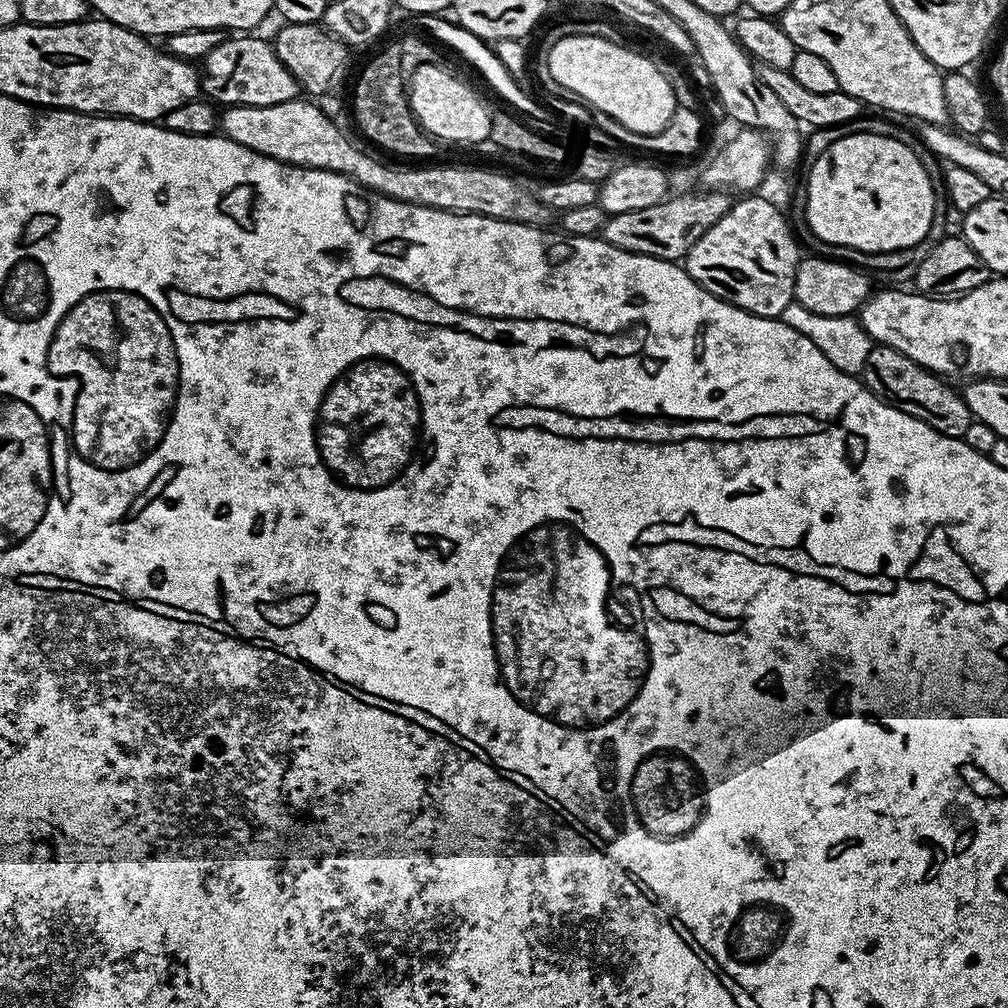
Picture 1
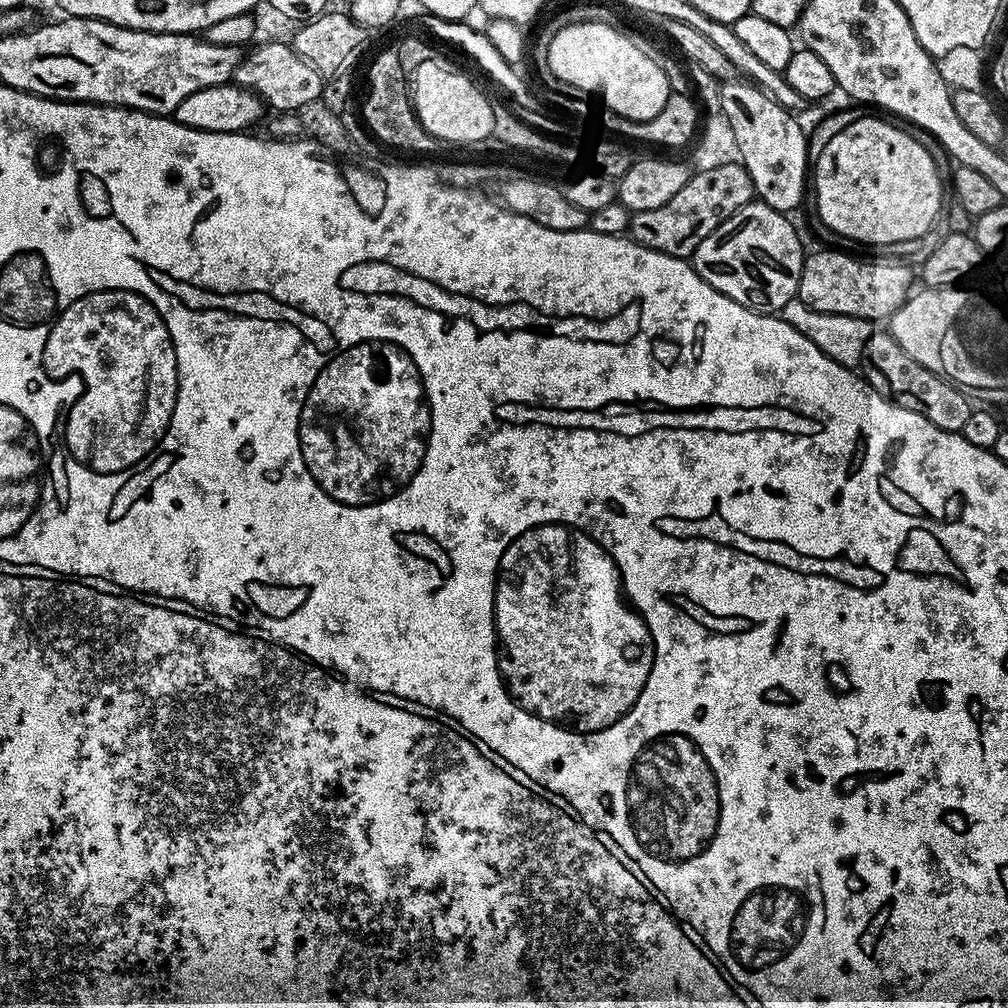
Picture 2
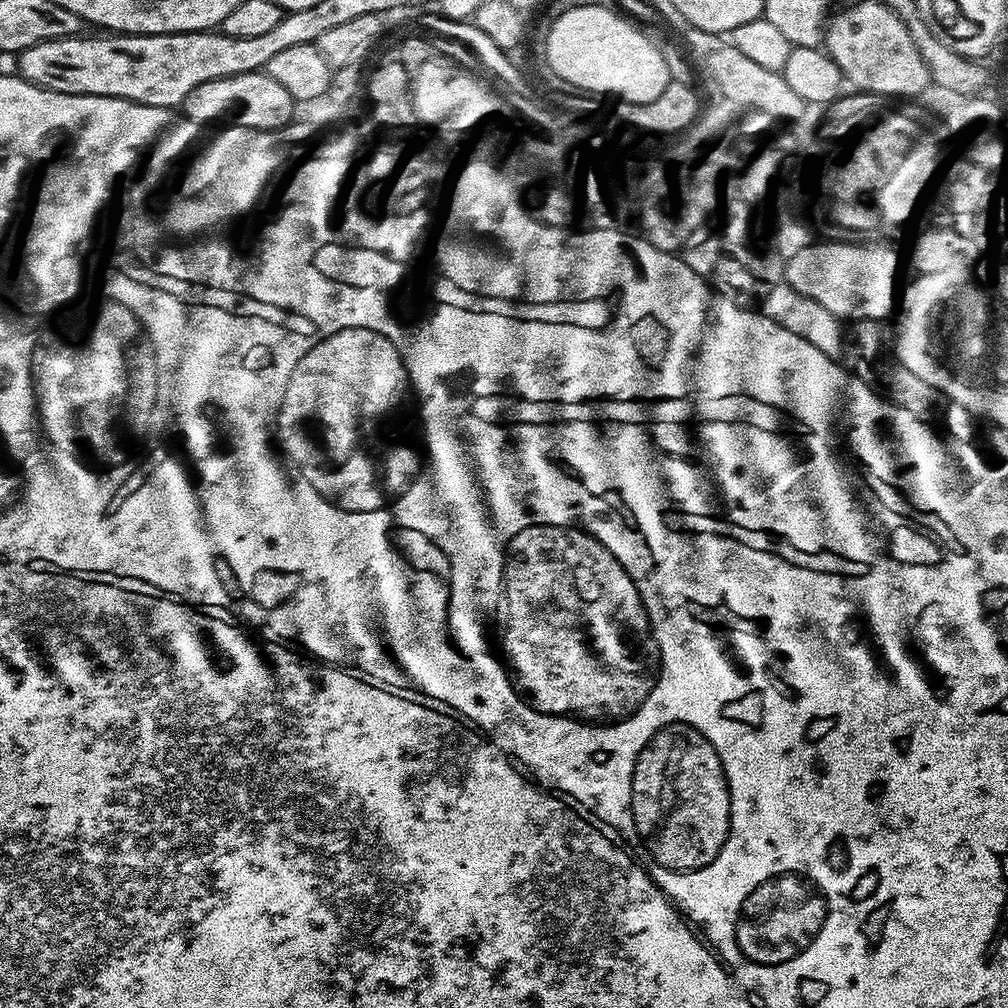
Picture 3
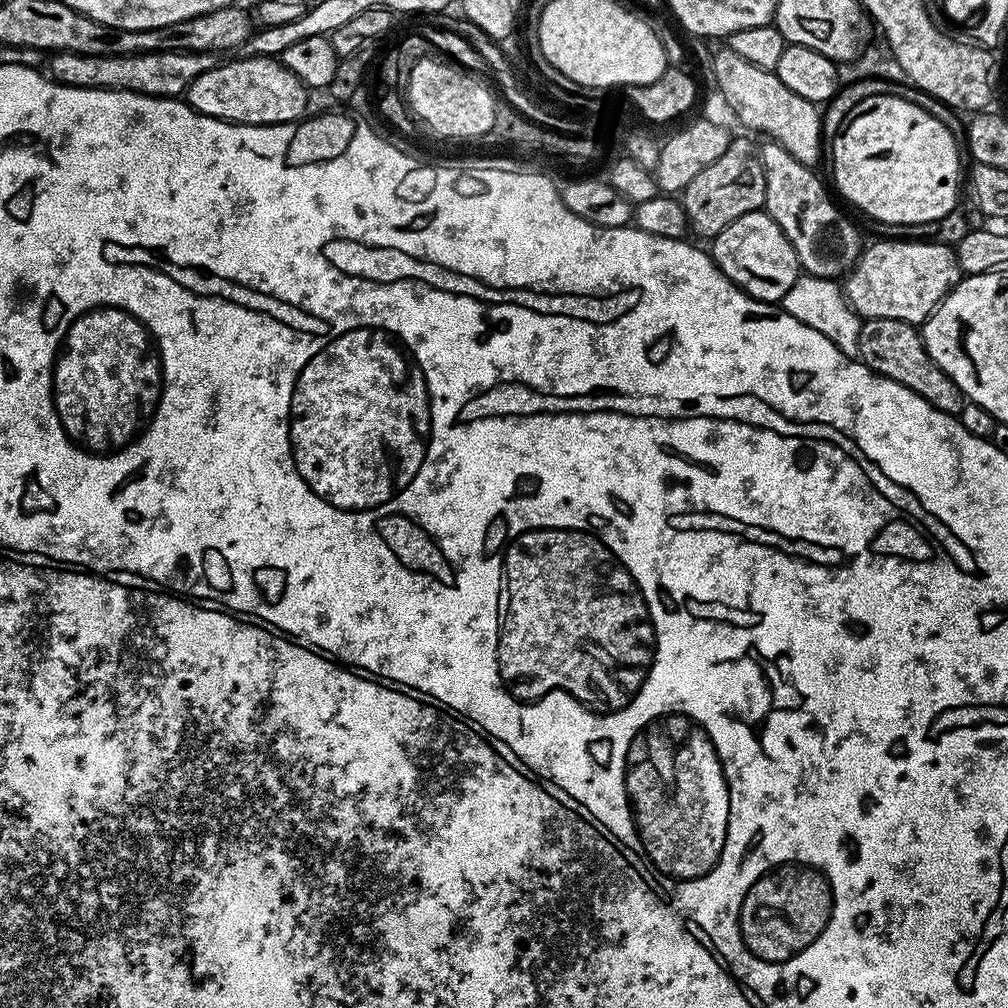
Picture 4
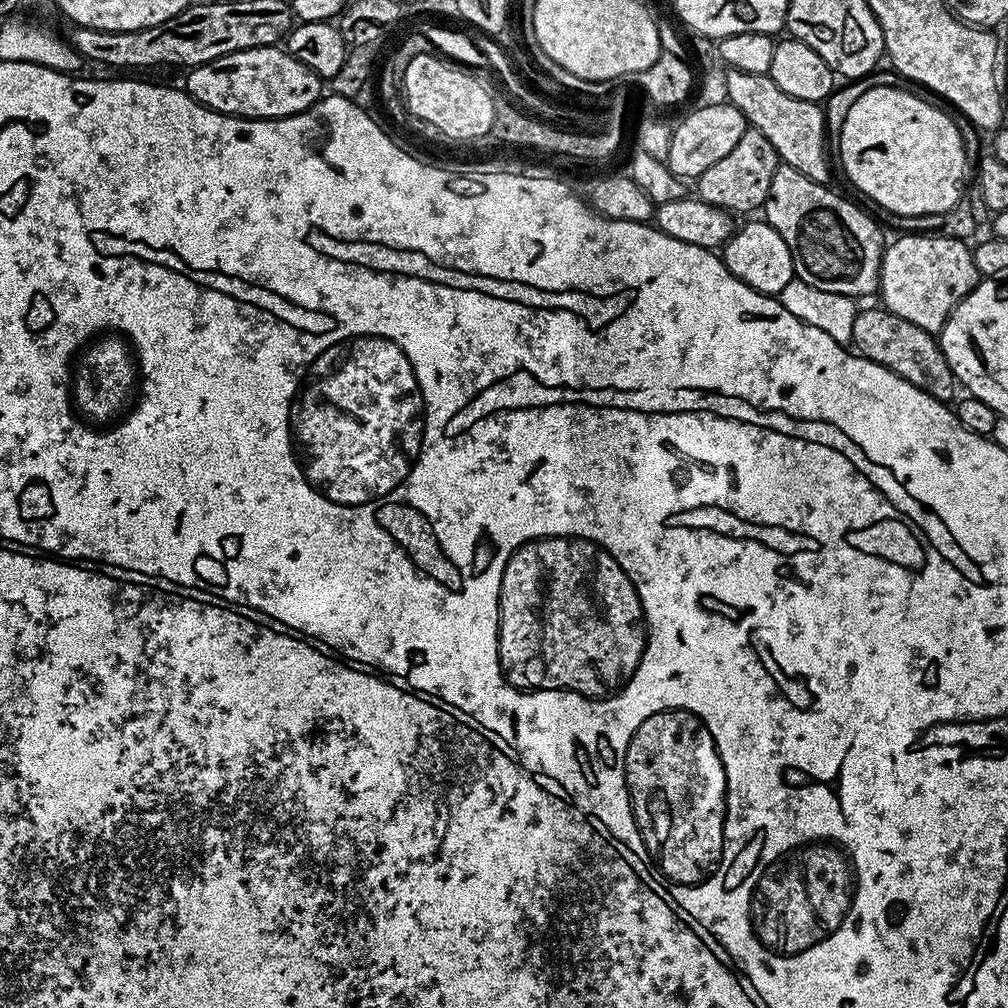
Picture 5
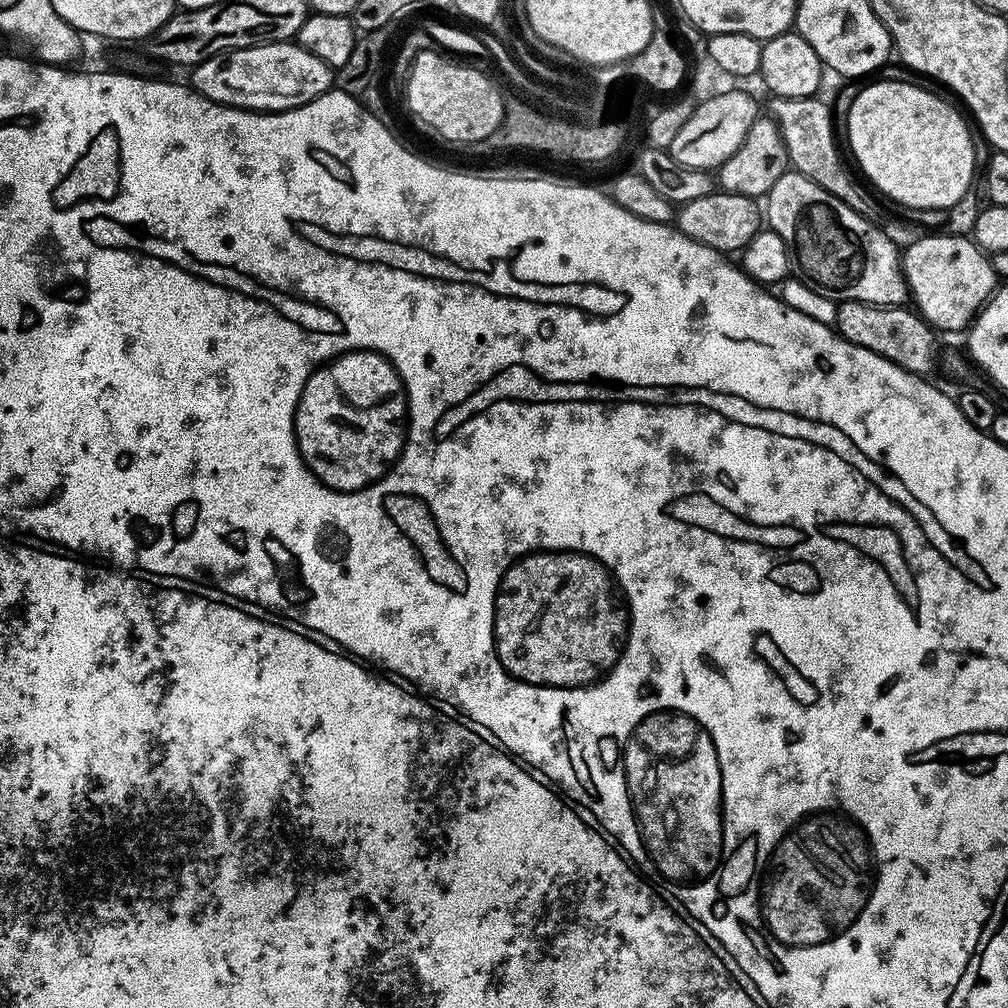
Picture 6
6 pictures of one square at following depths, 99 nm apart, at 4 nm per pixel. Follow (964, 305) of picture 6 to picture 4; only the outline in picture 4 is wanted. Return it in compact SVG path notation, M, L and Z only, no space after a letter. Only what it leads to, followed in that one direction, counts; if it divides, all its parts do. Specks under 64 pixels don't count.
M880 238L875 242L861 251L856 265L843 277L848 305L864 320L898 318L907 324L923 325L962 279L955 251L943 242L931 240Z

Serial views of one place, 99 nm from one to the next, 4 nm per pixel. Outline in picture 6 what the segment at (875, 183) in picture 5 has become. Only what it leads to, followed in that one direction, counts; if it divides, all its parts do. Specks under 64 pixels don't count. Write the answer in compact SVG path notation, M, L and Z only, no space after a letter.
M911 79L873 80L873 84L857 91L848 111L846 129L848 148L857 166L864 171L865 178L882 195L889 196L889 201L906 208L949 208L963 196L969 195L971 188L968 187L972 184L972 175L978 172L978 165L972 145L973 129L965 113L959 107L956 109L954 105L947 104L942 97L912 84Z

